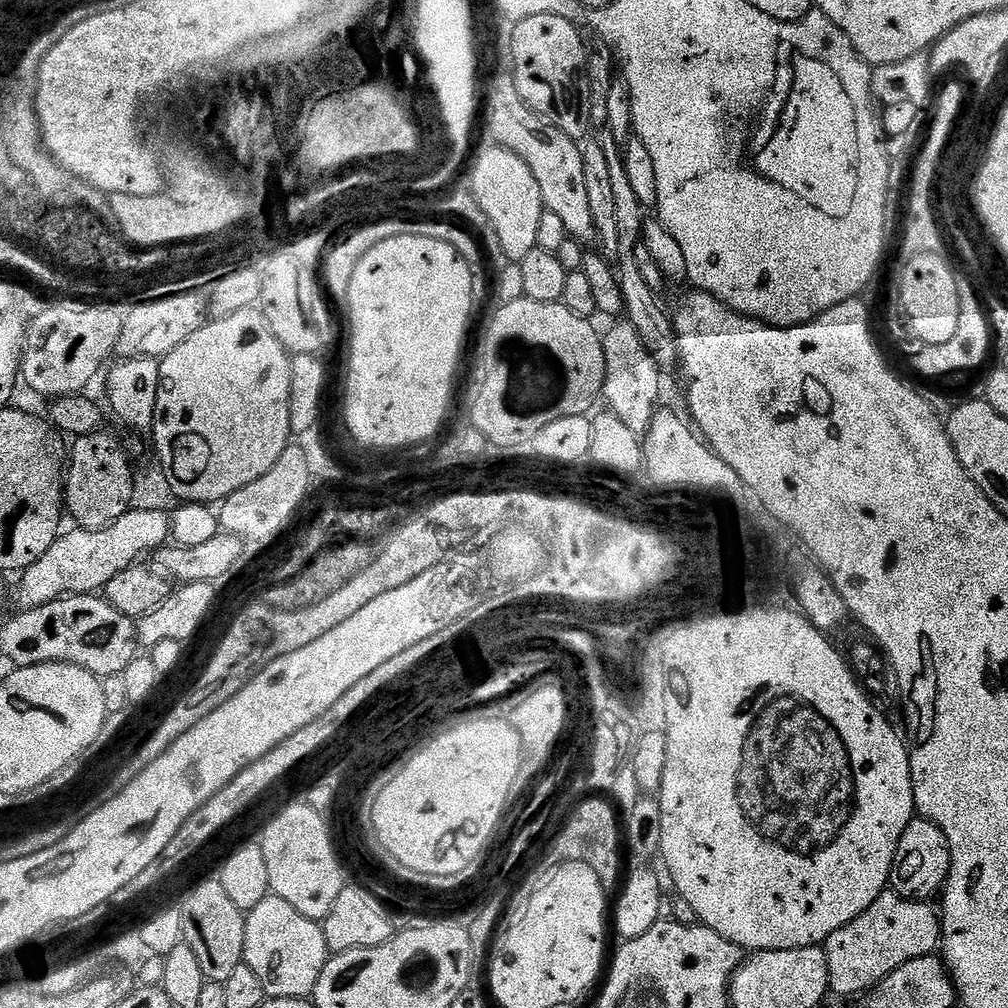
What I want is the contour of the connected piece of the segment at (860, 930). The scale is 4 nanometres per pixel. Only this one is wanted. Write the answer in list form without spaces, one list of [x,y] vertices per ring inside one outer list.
[[[886,890],[854,922],[846,922],[842,930],[834,930],[822,945],[828,967],[828,986],[840,996],[860,996],[872,991],[898,966],[914,962],[914,958],[931,956],[941,947],[941,917],[931,903],[907,900],[897,892]]]

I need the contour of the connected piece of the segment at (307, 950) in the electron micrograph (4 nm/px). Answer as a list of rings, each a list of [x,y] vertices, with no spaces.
[[[267,896],[244,921],[246,942],[244,943],[244,963],[254,970],[254,975],[262,982],[265,997],[274,999],[302,999],[311,997],[314,986],[330,958],[323,927],[317,921],[306,918],[282,902],[282,898]]]

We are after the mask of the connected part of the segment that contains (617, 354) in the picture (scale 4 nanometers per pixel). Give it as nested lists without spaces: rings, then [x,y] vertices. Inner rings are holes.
[[[627,320],[617,321],[608,332],[603,335],[603,357],[606,360],[606,374],[602,390],[603,399],[607,400],[607,407],[616,417],[621,418],[630,430],[642,436],[653,420],[653,414],[658,410],[658,396],[660,394],[660,369],[651,355],[638,338],[637,331]]]

